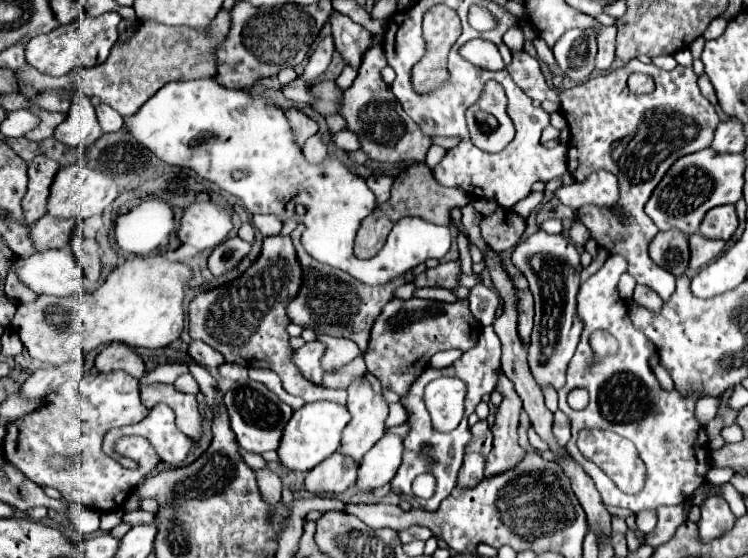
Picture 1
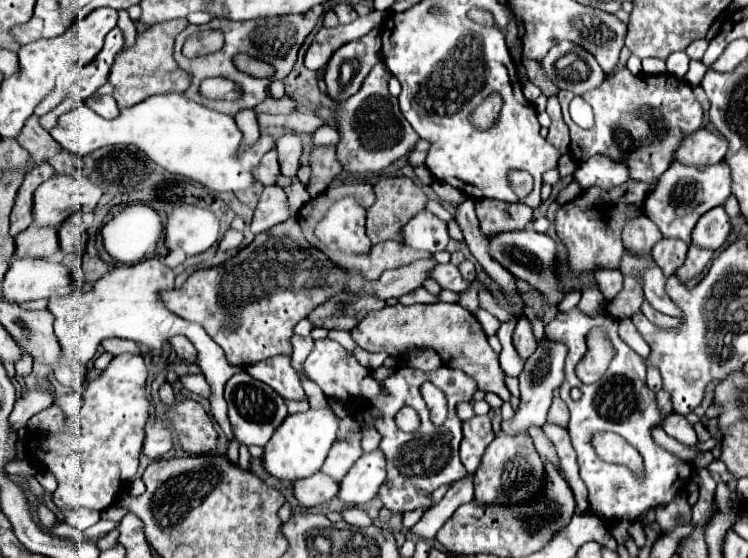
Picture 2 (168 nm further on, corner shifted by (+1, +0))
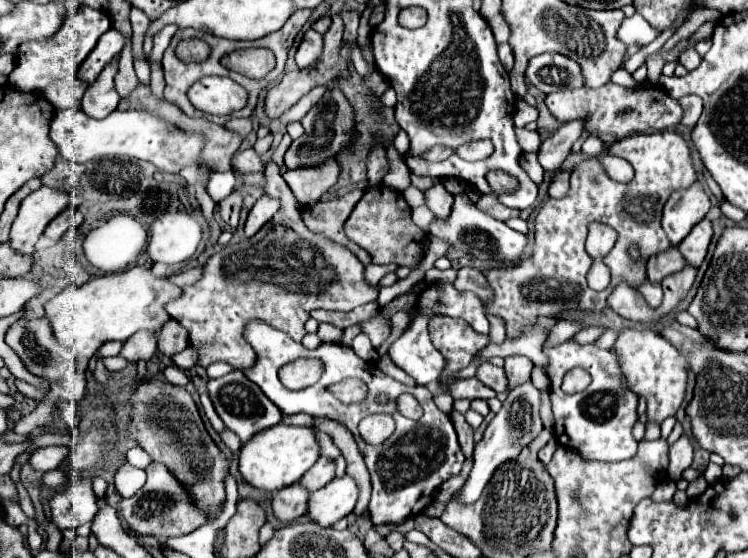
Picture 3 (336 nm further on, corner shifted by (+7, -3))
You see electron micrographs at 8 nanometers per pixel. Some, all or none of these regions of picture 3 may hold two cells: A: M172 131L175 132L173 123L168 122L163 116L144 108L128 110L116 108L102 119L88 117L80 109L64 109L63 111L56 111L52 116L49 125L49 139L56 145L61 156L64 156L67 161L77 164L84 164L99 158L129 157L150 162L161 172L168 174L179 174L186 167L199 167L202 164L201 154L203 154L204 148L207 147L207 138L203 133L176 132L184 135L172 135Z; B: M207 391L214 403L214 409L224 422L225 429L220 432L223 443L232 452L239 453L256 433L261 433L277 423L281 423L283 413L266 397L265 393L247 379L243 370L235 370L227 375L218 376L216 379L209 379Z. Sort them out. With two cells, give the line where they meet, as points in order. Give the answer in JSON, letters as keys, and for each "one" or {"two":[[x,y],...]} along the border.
{"A":"one","B":{"two":[[225,428],[228,428],[243,443]]}}

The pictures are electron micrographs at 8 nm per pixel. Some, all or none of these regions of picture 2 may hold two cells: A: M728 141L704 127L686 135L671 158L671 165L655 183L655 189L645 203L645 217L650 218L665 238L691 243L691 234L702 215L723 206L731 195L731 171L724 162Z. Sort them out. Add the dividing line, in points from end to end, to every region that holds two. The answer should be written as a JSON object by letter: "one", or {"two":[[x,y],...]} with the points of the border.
{"A":{"two":[[722,161],[704,166],[686,165],[678,162],[671,163]]}}

